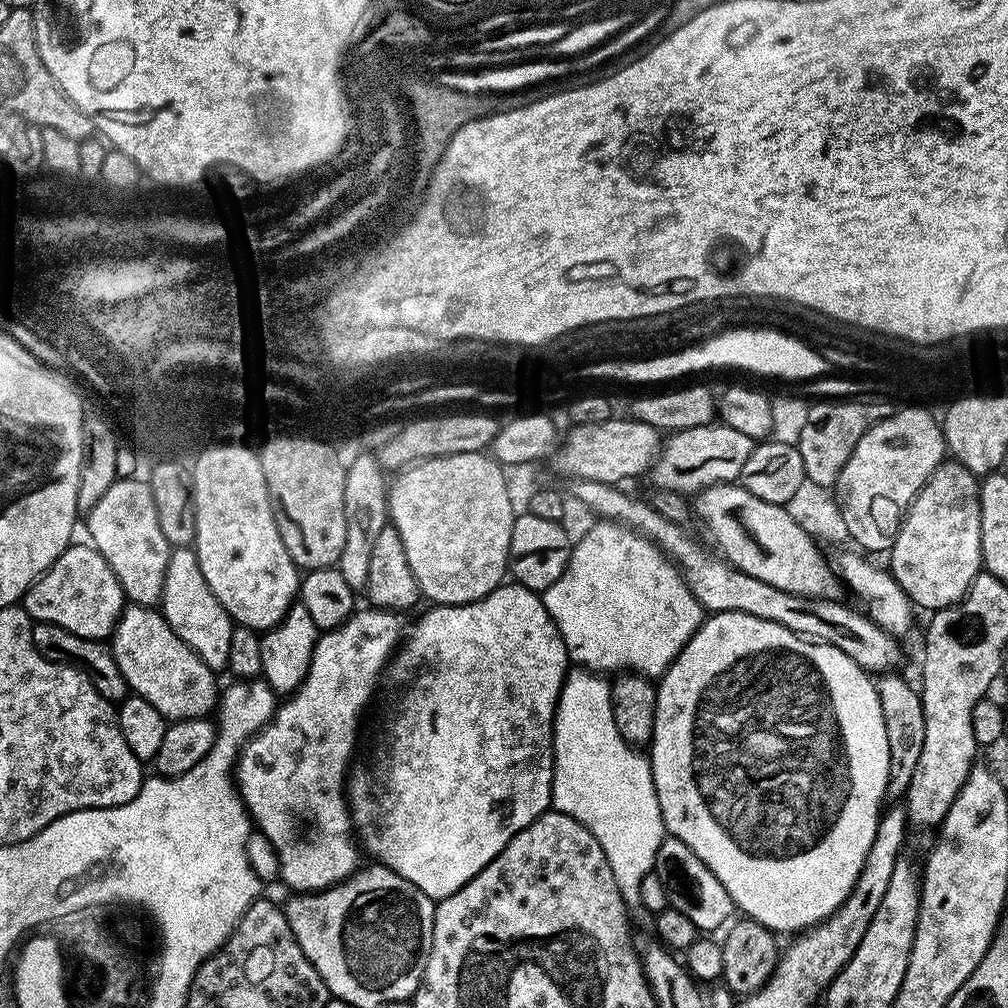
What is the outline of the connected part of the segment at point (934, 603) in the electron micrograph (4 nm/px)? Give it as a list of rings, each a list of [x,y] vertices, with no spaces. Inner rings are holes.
[[[945,459],[934,474],[924,483],[924,488],[912,501],[895,542],[890,549],[890,571],[893,578],[917,609],[945,608],[962,599],[974,578],[982,571],[980,559],[980,480],[958,461]]]

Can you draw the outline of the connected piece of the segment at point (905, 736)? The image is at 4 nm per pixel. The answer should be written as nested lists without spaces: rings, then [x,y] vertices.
[[[892,670],[887,674],[881,675],[879,679],[875,681],[876,686],[876,701],[880,703],[880,720],[886,722],[886,742],[890,742],[890,774],[888,775],[888,796],[892,798],[900,798],[905,795],[910,786],[910,778],[914,778],[914,766],[918,766],[918,757],[922,754],[922,742],[926,739],[926,718],[924,717],[924,711],[922,710],[922,702],[920,701],[920,693],[904,676],[899,676],[899,671]]]

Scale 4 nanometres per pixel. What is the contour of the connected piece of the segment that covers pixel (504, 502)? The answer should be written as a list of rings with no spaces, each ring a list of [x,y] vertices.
[[[477,446],[430,458],[395,481],[394,512],[405,530],[414,566],[425,589],[440,600],[462,600],[479,595],[500,579],[508,563],[508,539],[514,515],[512,492],[504,477],[505,465],[500,464],[491,451],[484,450]]]

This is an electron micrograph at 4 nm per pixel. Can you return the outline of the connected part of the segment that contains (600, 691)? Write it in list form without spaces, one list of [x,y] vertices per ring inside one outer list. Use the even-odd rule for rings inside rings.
[[[585,670],[571,673],[562,690],[562,698],[558,702],[558,710],[552,727],[552,757],[548,767],[548,799],[551,807],[561,808],[586,822],[594,834],[606,846],[606,854],[610,854],[610,866],[614,866],[614,874],[618,874],[618,882],[622,882],[622,890],[630,902],[637,925],[640,925],[645,939],[661,948],[664,952],[677,951],[678,946],[662,929],[660,909],[650,906],[646,894],[642,894],[642,885],[646,874],[656,866],[658,850],[666,837],[664,815],[654,790],[652,766],[643,755],[627,748],[620,741],[614,730],[612,717],[612,688],[607,679]]]

